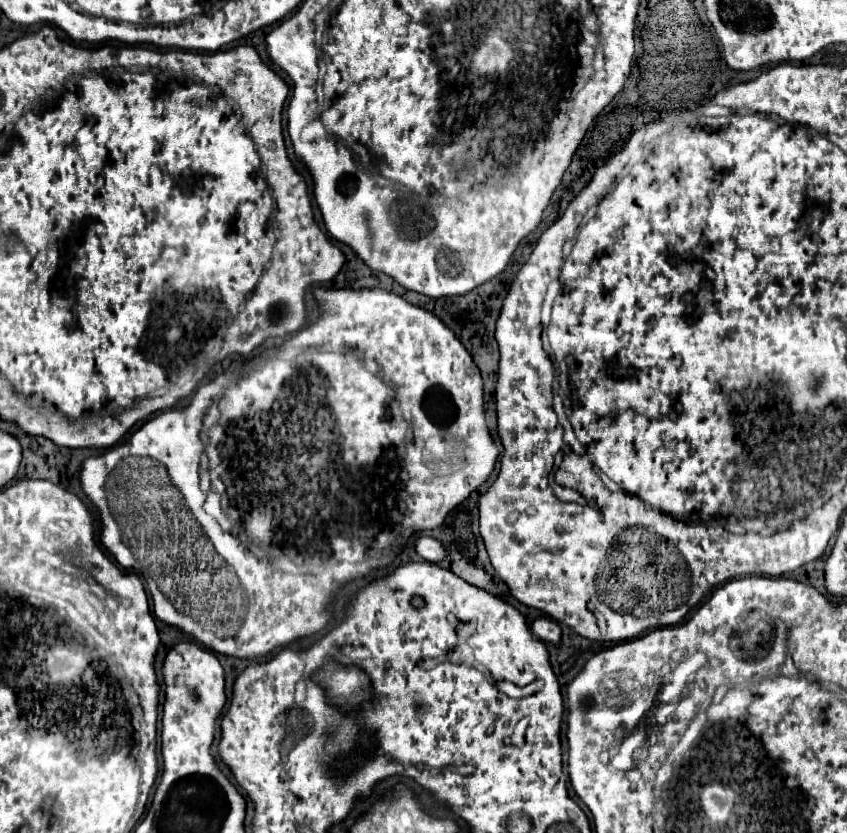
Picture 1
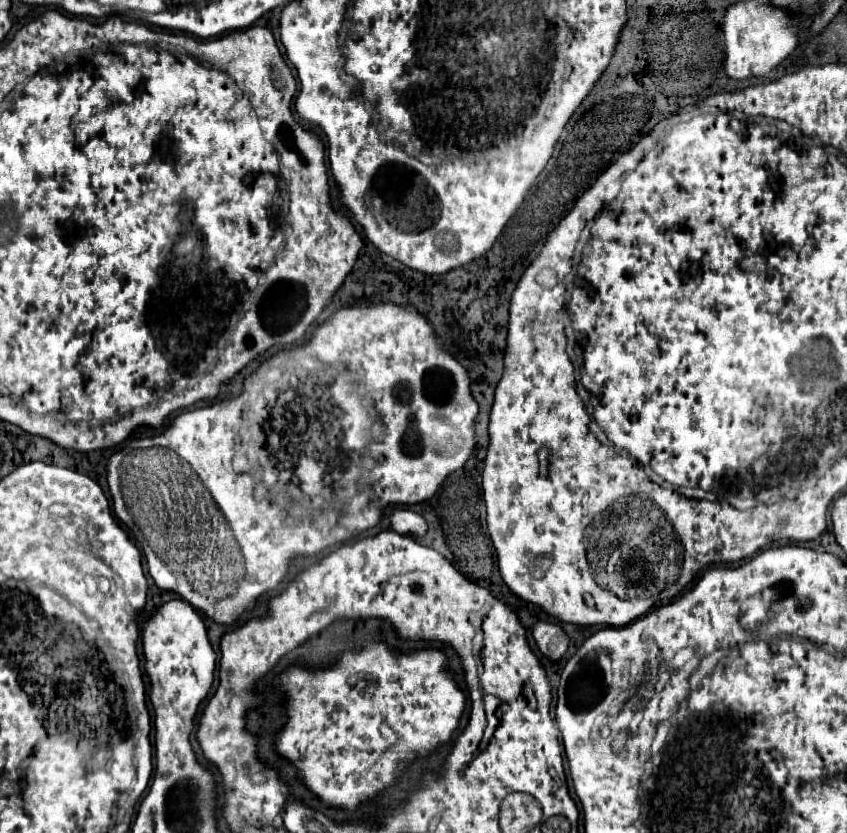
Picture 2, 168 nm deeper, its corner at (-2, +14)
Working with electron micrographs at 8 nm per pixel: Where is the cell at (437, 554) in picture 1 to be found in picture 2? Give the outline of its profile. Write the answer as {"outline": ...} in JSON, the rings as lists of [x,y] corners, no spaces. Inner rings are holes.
{"outline":[[[394,510],[392,528],[398,534],[410,536],[410,538],[420,538],[428,532],[428,522],[412,510]]]}

